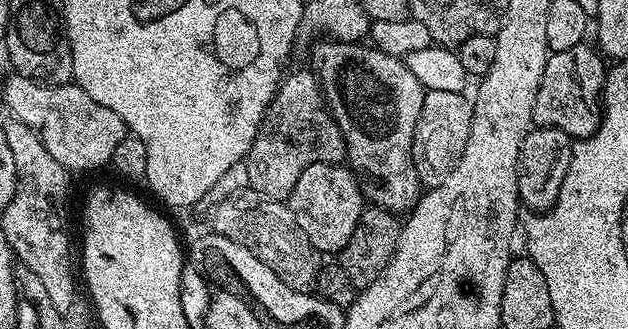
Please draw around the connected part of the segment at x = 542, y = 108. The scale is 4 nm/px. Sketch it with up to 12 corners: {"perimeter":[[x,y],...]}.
{"perimeter":[[584,42],[550,54],[536,126],[597,132],[606,60]]}

